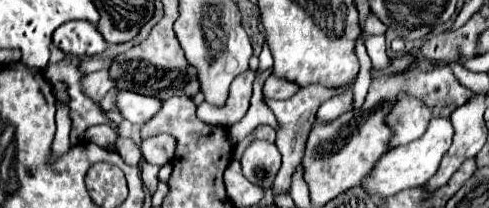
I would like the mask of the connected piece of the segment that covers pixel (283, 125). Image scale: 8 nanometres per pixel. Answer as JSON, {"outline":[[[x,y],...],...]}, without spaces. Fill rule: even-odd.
{"outline":[[[316,84],[312,88],[300,88],[292,98],[288,100],[268,100],[264,98],[264,104],[274,112],[276,120],[278,120],[278,128],[276,128],[276,146],[282,154],[282,168],[276,176],[276,182],[274,182],[274,188],[276,192],[282,192],[282,190],[290,190],[290,176],[294,172],[294,168],[302,162],[304,158],[304,146],[306,146],[306,140],[310,136],[310,130],[314,126],[314,118],[316,118],[316,110],[318,106],[328,100],[330,96],[334,96],[334,92],[324,92],[324,88],[316,88]]]}

